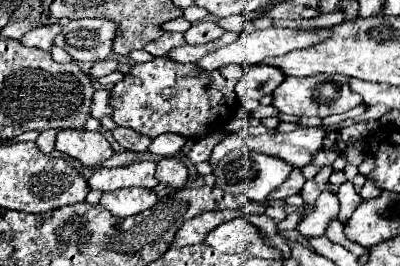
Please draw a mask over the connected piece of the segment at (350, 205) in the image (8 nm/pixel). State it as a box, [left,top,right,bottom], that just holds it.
[337,182,363,226]

